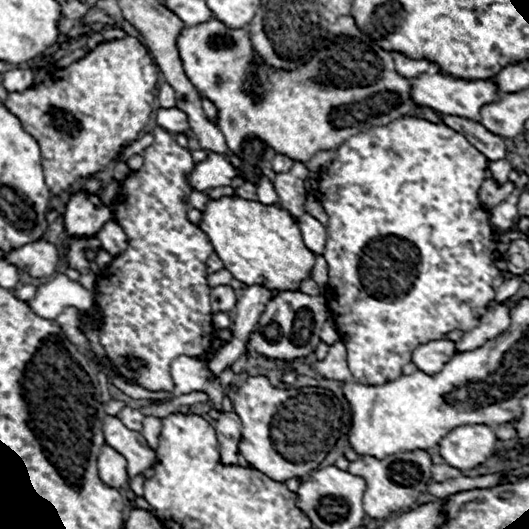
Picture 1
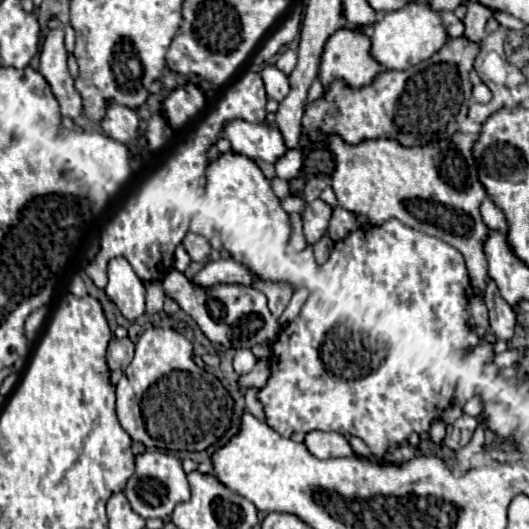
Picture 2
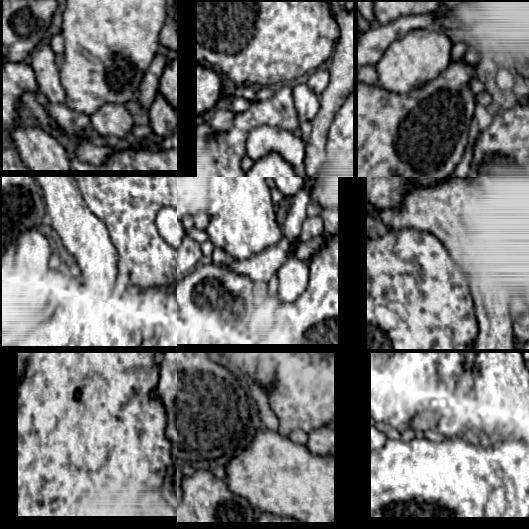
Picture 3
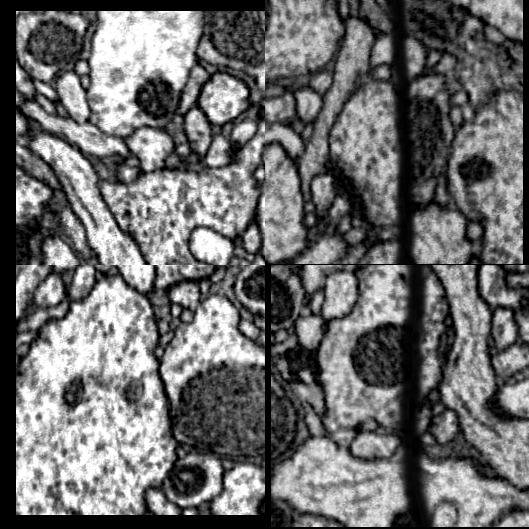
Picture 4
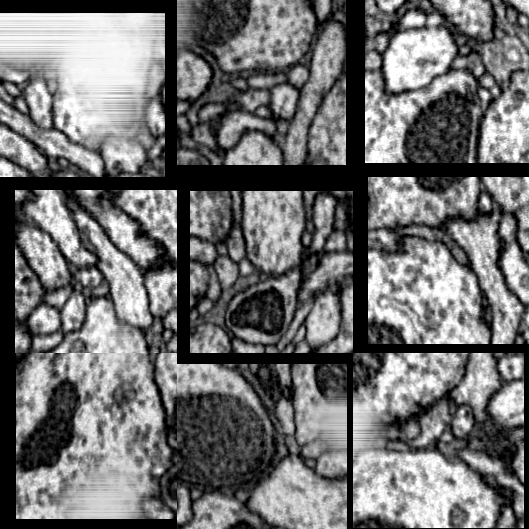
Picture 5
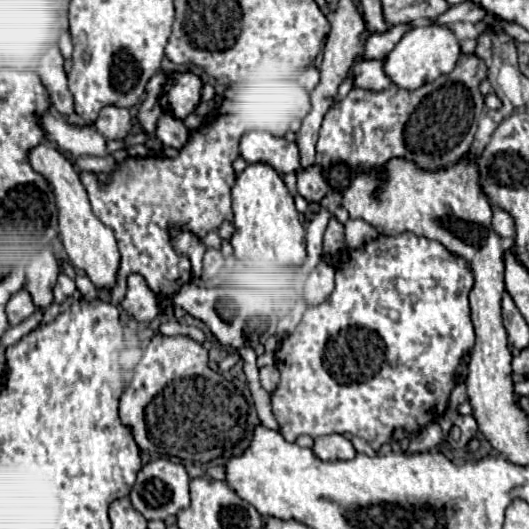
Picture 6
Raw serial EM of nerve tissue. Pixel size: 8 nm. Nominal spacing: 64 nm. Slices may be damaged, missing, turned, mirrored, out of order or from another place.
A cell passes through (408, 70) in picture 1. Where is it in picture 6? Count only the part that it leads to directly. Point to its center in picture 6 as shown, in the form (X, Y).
(504, 224)

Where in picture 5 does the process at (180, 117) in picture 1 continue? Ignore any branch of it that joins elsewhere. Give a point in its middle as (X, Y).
(284, 99)

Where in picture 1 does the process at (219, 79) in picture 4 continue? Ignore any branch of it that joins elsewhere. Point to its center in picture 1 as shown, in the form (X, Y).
(86, 213)

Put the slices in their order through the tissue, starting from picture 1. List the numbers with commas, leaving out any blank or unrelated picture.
1, 2, 6, 3, 4, 5

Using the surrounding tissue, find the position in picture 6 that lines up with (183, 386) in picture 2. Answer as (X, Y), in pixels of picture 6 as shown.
(187, 390)

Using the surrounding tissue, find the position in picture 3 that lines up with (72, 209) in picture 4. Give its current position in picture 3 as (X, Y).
(40, 190)

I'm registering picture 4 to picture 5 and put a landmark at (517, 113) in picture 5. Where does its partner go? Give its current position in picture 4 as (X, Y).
(486, 127)

